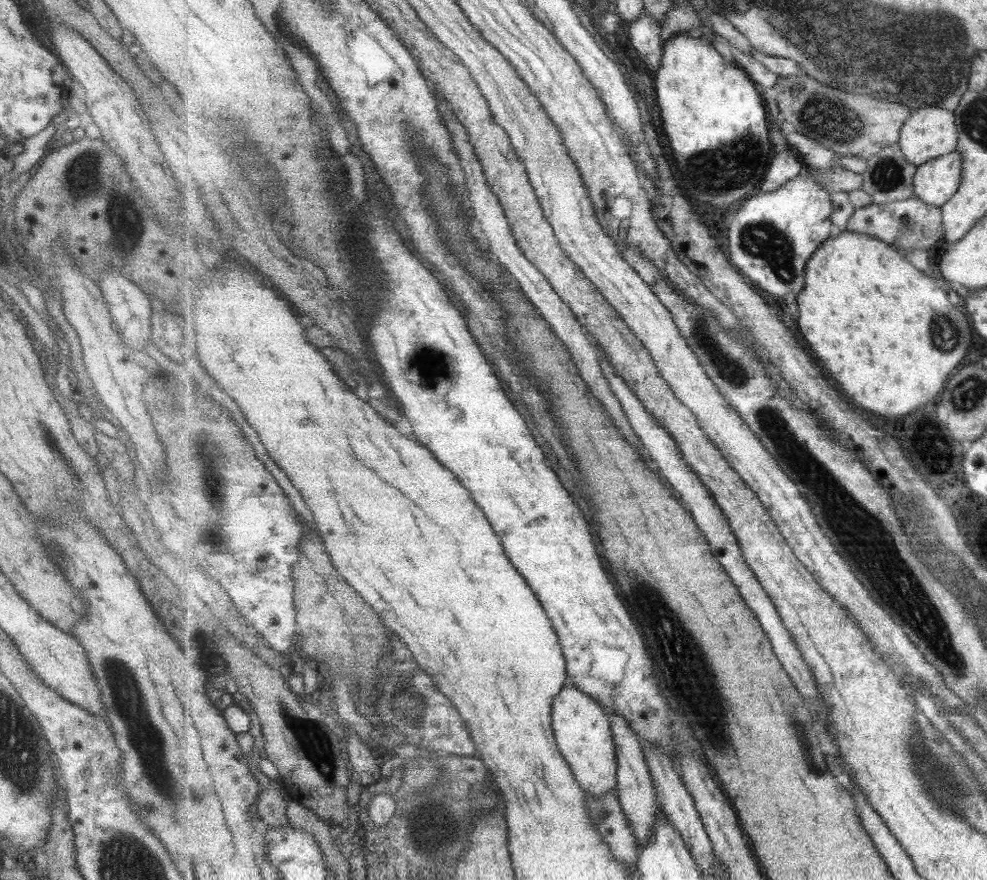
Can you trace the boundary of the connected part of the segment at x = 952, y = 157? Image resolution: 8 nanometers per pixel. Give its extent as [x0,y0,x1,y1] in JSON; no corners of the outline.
[914,151,963,208]

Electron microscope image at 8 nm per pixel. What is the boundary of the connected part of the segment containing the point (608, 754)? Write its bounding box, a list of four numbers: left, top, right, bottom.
[551,688,618,796]

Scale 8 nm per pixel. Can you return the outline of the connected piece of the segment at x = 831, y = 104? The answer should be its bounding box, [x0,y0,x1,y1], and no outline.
[773,74,914,160]

